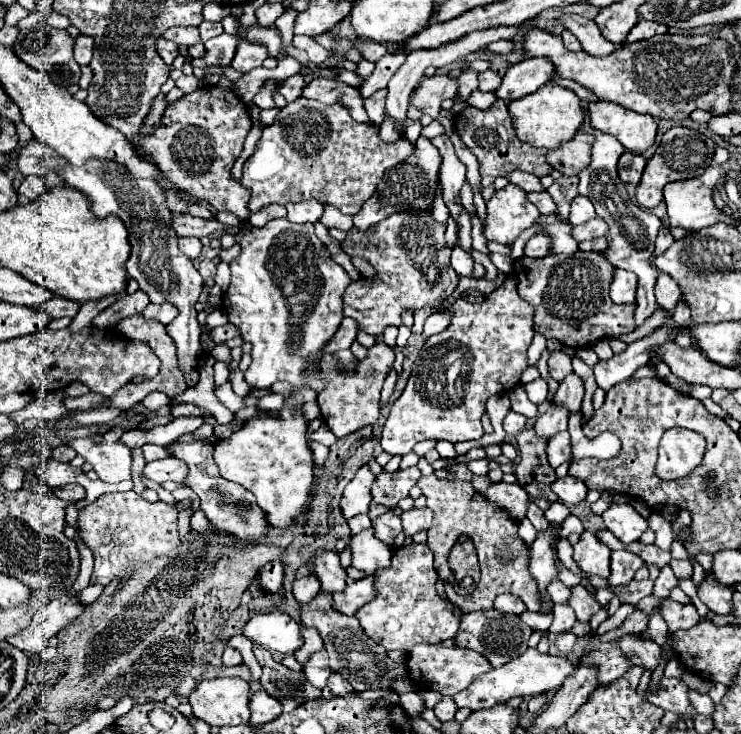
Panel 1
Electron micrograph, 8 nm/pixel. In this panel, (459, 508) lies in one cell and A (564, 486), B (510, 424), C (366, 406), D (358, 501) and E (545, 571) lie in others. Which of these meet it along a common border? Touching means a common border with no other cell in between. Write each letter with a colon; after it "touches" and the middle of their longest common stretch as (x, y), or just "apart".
A: apart
B: apart
C: apart
D: apart
E: touches (534, 578)

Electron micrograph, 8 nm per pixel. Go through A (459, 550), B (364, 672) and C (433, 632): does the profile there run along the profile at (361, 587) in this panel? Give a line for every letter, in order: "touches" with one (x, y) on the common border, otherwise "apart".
A: apart
B: touches (337, 610)
C: touches (372, 597)

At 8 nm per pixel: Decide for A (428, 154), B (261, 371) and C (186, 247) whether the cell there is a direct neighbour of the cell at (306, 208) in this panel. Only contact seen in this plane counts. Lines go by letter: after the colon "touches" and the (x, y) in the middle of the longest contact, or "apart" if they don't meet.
A: apart
B: touches (297, 222)
C: apart

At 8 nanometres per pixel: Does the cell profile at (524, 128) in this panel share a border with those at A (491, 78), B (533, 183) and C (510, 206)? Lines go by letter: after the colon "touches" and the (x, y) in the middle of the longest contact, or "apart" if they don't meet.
A: apart
B: apart
C: apart

